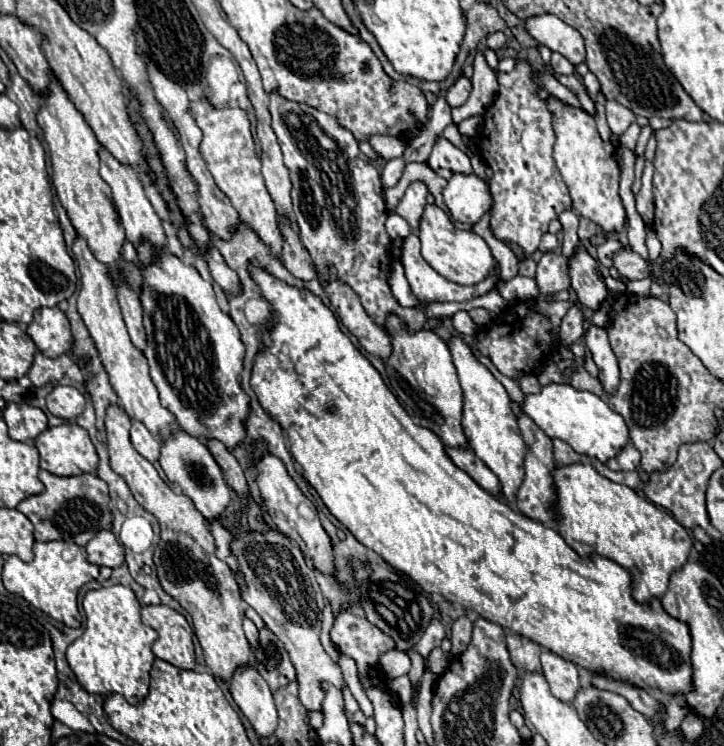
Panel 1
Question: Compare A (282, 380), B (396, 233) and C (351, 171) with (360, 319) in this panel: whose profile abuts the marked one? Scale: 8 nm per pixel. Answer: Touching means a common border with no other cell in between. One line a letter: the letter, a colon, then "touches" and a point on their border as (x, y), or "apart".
A: touches (336, 315)
B: apart
C: touches (356, 295)

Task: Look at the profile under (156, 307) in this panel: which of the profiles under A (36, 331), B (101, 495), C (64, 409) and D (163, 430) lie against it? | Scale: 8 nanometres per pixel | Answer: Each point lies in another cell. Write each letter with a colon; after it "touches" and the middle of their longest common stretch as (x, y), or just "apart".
A: apart
B: apart
C: apart
D: touches (158, 392)

